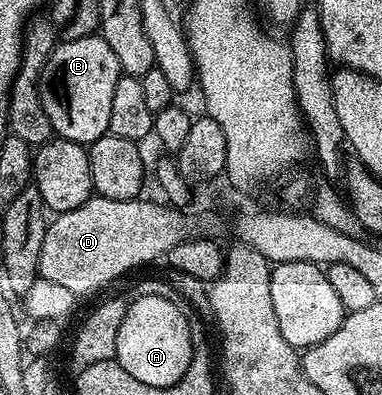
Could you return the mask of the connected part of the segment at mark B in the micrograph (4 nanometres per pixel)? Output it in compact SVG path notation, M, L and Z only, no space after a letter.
M87 34L84 38L60 41L55 51L47 58L45 68L41 72L39 81L39 95L41 108L45 108L45 116L49 116L52 131L58 137L74 142L90 144L109 131L109 111L113 105L113 92L117 89L117 80L121 71L117 64L117 56L113 56L113 48L105 44L105 40L98 34Z

